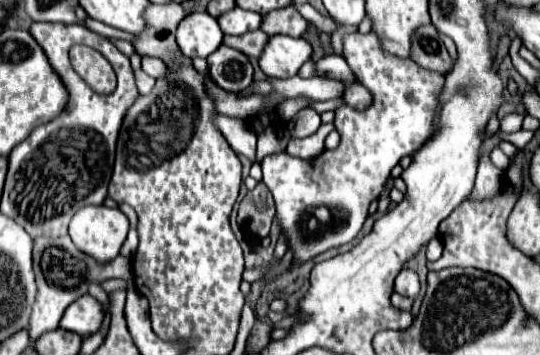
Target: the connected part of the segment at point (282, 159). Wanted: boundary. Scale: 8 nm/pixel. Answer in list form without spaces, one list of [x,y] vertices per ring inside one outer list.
[[[374,33],[346,35],[344,59],[356,83],[372,93],[372,103],[364,111],[358,111],[342,99],[342,105],[334,111],[340,145],[308,161],[292,157],[286,151],[268,155],[262,161],[262,181],[274,195],[280,229],[290,239],[294,259],[302,263],[358,235],[368,215],[368,205],[382,193],[392,167],[404,155],[412,155],[434,133],[434,109],[444,85],[442,75],[420,69],[412,59],[402,61],[386,55]]]

